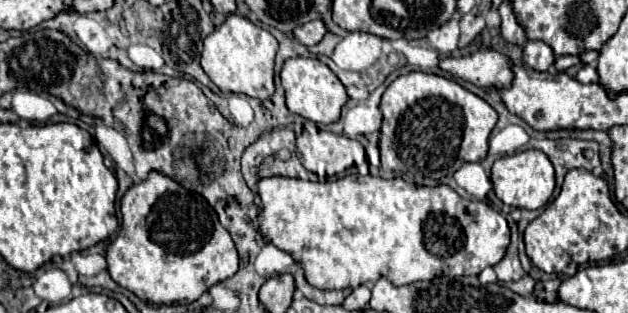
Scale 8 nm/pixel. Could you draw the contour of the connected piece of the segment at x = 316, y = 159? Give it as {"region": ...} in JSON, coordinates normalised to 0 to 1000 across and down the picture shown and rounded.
{"region":[[[482,419],[470,444],[479,527],[508,565],[527,565],[581,508],[581,476],[572,450],[524,419]]]}

